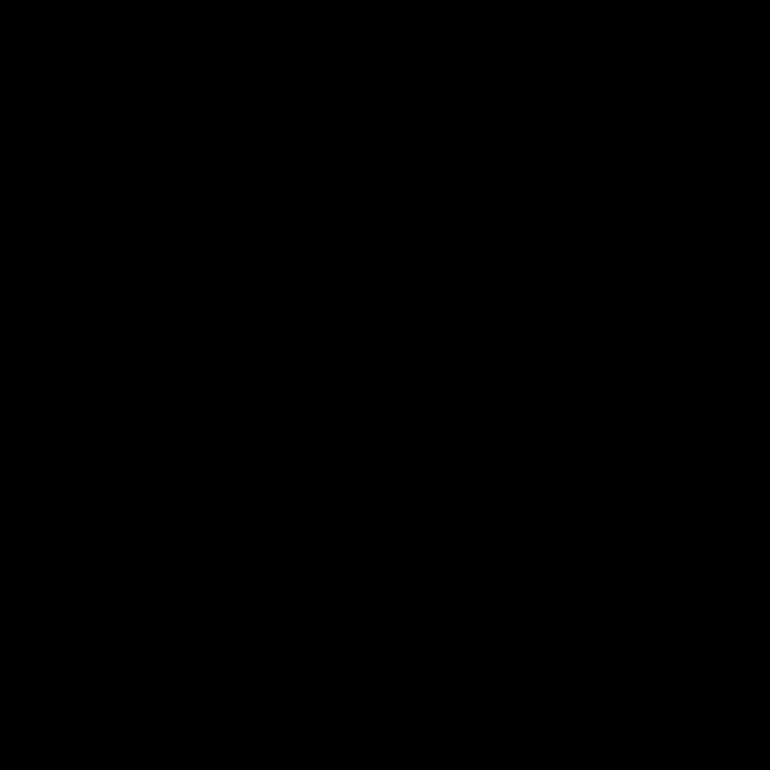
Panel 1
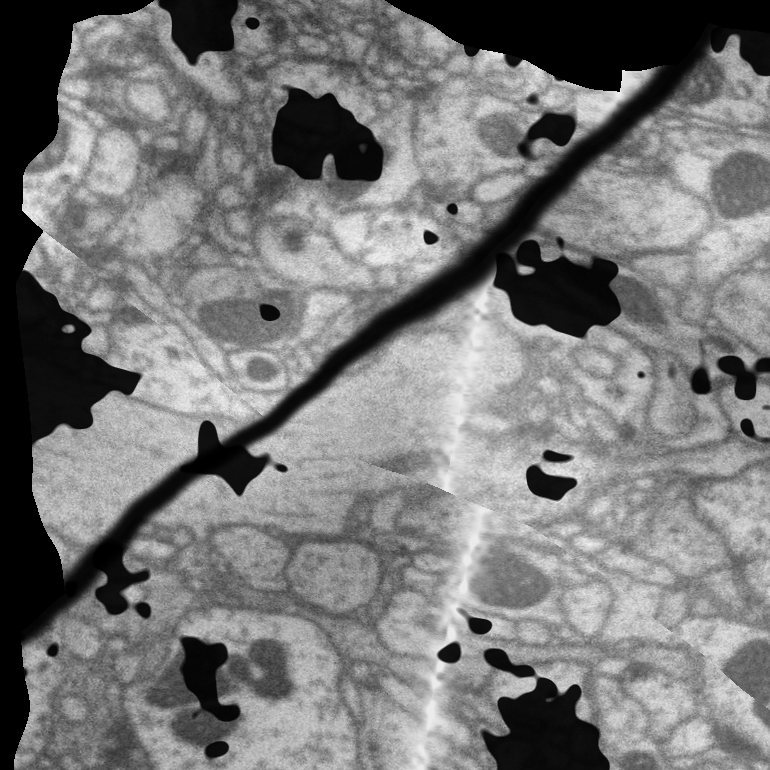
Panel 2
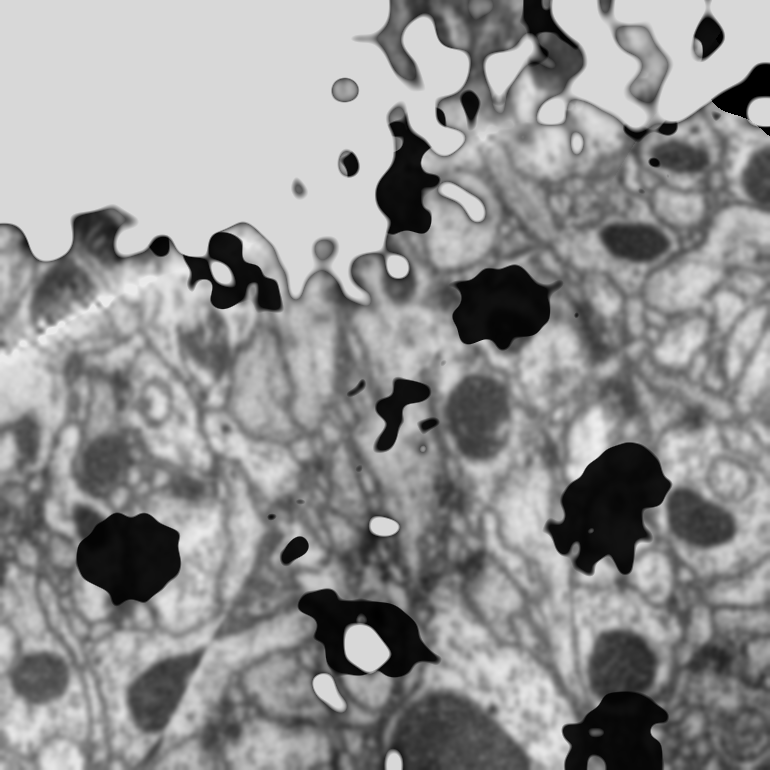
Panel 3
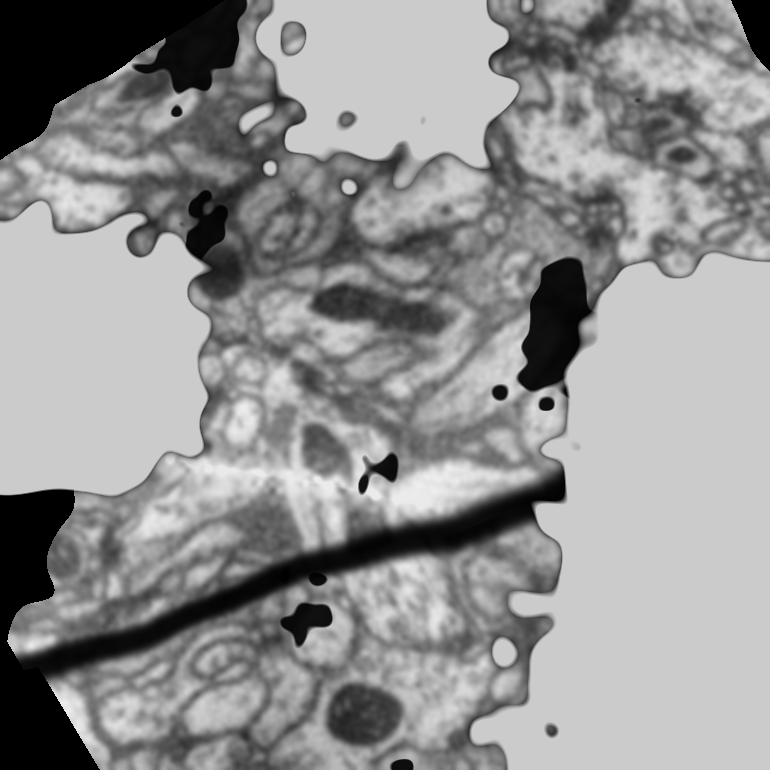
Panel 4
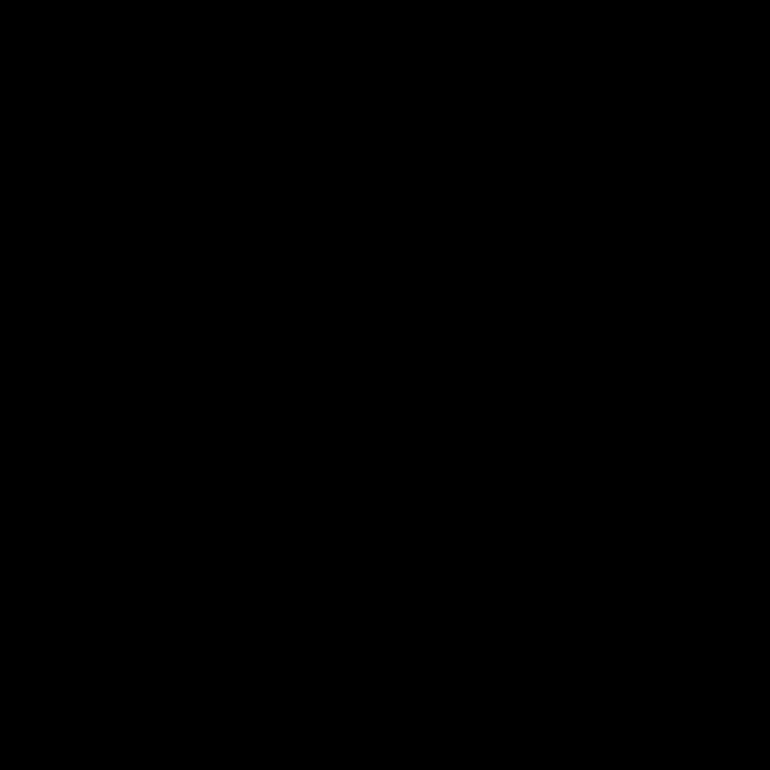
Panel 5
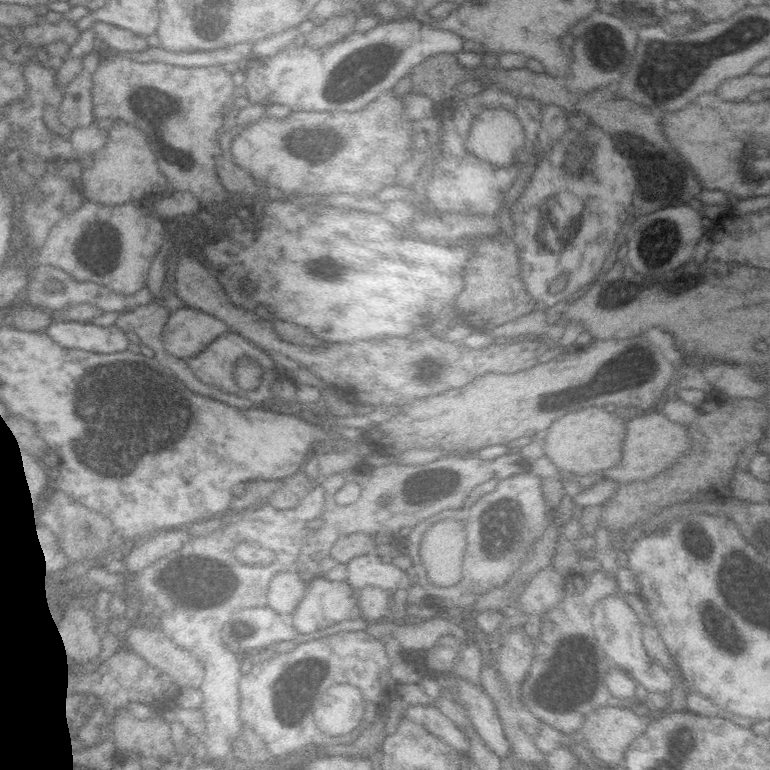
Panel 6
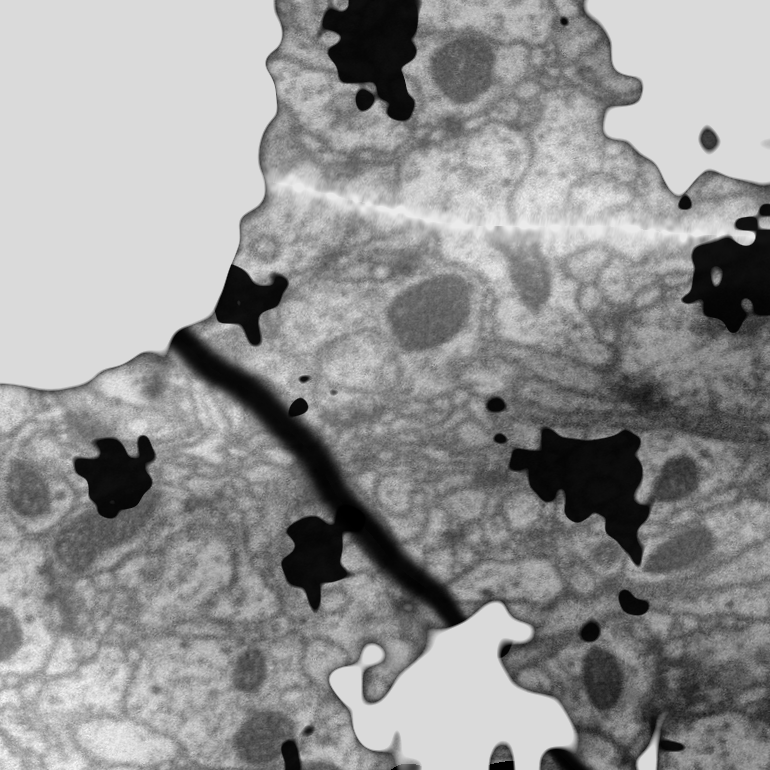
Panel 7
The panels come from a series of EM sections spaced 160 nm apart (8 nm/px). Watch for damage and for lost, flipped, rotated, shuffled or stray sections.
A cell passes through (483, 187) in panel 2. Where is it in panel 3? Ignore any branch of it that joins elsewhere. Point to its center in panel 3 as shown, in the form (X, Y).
(69, 510)

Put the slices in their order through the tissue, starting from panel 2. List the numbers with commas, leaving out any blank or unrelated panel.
2, 3, 6, 7, 4

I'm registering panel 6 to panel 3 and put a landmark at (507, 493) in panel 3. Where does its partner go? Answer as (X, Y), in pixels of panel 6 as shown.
(358, 513)

